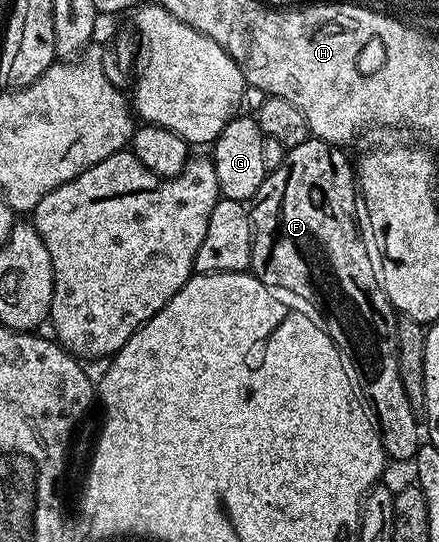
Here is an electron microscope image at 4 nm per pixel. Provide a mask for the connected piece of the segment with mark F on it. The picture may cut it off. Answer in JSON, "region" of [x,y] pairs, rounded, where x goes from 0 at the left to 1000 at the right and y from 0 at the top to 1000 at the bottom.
{"region":[[[708,253],[658,273],[638,308],[608,321],[567,384],[569,408],[579,413],[574,506],[604,530],[631,541],[647,563],[690,574],[711,585],[711,592],[720,592],[720,600],[740,607],[747,622],[756,622],[793,696],[820,716],[822,734],[838,745],[861,782],[882,841],[891,849],[941,849],[957,823],[957,780],[943,775],[950,773],[948,762],[929,747],[929,732],[911,703],[909,583],[870,531],[866,465],[852,448],[843,397],[834,387],[820,387],[811,315],[788,295],[788,282],[777,271]]]}

